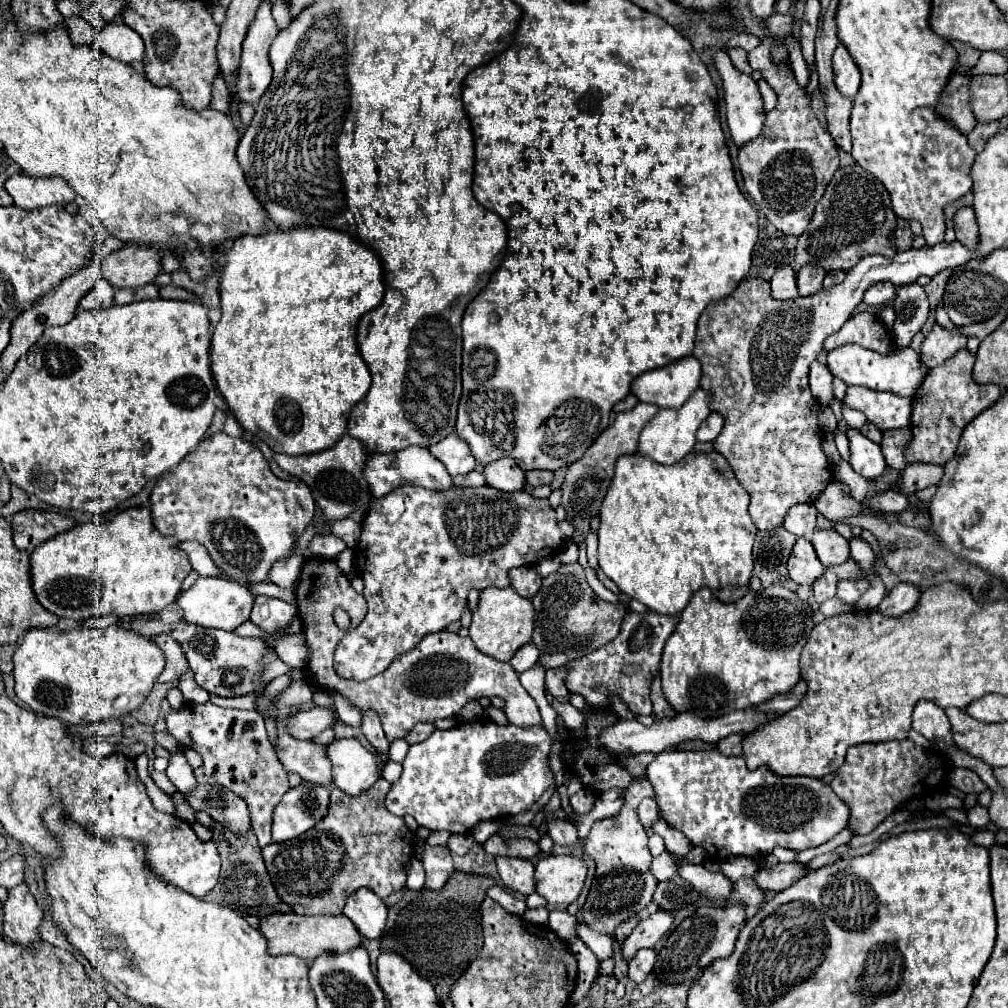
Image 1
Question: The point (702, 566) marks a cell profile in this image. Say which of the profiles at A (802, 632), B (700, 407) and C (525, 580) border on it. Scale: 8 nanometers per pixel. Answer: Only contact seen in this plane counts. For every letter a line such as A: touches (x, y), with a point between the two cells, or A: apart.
A: touches (714, 596)
B: touches (660, 463)
C: apart

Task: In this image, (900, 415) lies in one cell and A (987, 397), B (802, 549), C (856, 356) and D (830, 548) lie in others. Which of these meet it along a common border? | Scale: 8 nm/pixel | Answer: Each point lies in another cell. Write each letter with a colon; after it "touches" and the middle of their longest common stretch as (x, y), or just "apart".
A: touches (911, 411)
B: apart
C: touches (881, 390)
D: apart

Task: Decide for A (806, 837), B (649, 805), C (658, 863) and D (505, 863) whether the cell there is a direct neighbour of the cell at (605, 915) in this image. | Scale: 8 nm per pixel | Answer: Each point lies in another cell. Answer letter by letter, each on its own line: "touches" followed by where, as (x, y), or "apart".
A: touches (652, 786)
B: touches (637, 815)
C: touches (652, 872)
D: apart

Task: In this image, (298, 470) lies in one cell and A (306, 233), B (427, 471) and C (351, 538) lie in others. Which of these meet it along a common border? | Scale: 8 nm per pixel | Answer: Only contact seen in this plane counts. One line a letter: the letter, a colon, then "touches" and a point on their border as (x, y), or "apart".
A: touches (309, 452)
B: touches (365, 479)
C: touches (340, 519)

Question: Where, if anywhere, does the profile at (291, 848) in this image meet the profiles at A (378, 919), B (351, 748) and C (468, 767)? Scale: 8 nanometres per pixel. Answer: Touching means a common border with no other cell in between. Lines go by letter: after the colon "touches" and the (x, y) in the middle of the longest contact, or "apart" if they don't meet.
A: touches (356, 891)
B: touches (357, 794)
C: touches (386, 807)

